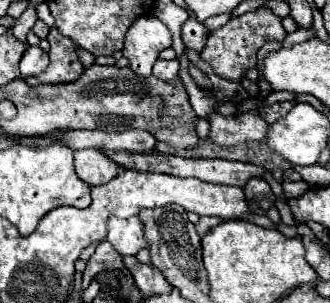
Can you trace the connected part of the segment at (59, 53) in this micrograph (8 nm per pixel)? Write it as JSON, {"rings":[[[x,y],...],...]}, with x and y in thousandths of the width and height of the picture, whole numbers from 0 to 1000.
{"rings":[[[170,89],[152,96],[142,132],[152,145],[152,215],[121,248],[79,254],[73,267],[91,287],[182,281],[182,274],[230,267],[248,248],[255,215],[236,195],[236,175],[230,175],[236,155],[224,149],[224,135],[194,122]]]}

